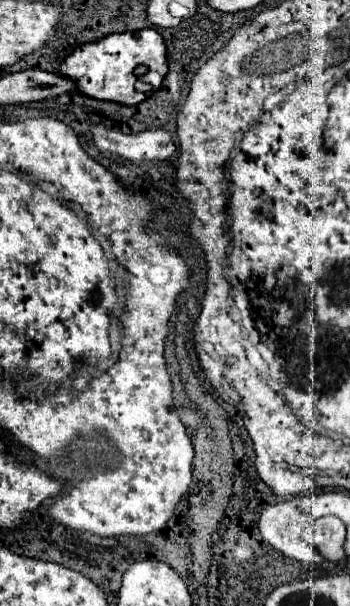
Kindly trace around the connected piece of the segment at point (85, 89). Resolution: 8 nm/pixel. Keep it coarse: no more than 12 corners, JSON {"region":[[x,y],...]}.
{"region":[[154,28],[78,46],[60,74],[98,100],[140,104],[168,72]]}

